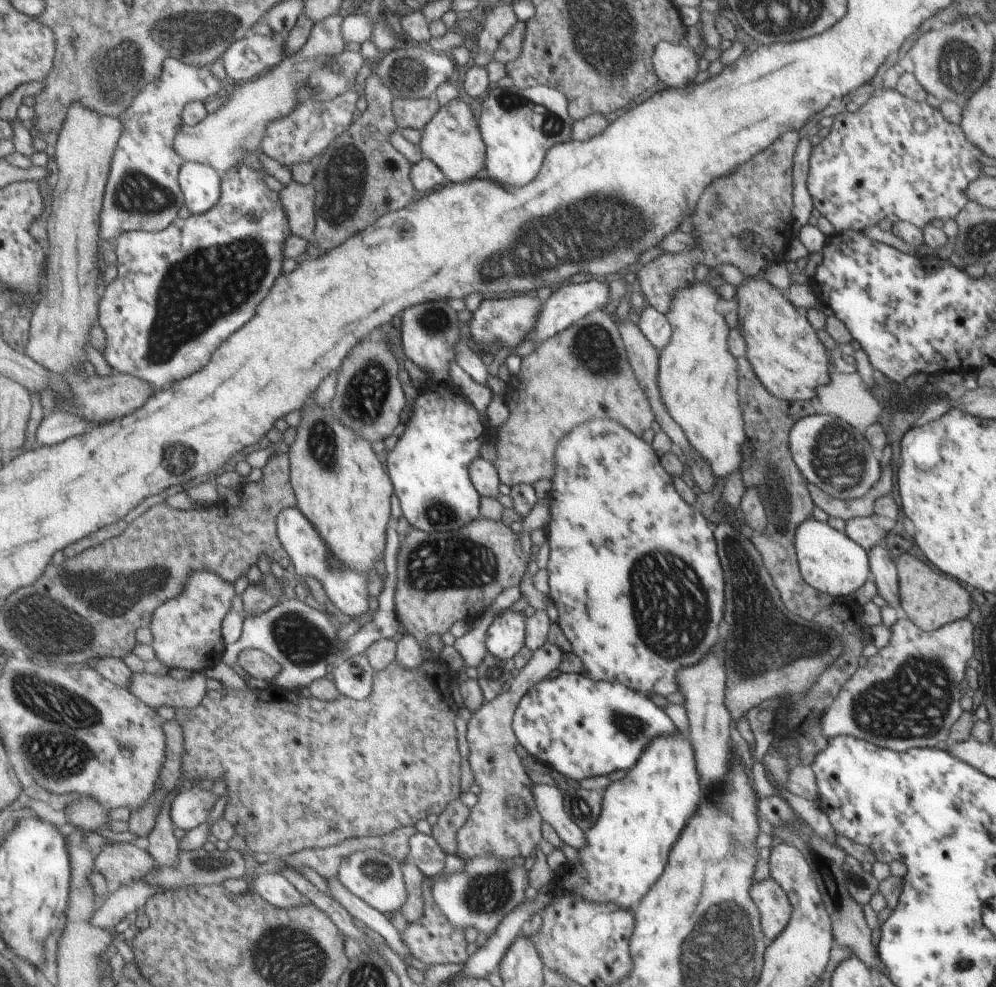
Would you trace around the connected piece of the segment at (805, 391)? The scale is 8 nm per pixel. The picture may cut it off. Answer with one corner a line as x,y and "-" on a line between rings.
745,275
748,281
737,286
738,325
746,344
746,356
753,371
776,399
811,400
816,388
829,382
827,352
815,338
805,316
797,314
788,300
768,282

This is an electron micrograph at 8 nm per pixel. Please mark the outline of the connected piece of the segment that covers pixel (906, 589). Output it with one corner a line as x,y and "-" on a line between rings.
904,554
895,560
895,566
900,577
900,613
908,616
922,631
941,629
947,623
967,618
973,606
977,607
971,600
971,590
967,590
963,582
943,574
942,570
935,570
935,566
925,564
922,559

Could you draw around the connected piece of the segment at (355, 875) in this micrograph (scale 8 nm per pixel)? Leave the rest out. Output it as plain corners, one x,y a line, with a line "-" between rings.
365,850
361,853
352,853
343,859
338,874
337,878
347,887
348,893
381,914
399,910
407,898
400,864
379,851

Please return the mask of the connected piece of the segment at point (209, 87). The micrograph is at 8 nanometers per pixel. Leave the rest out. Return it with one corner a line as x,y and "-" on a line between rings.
170,58
164,62
160,77
152,83
147,83
138,95
130,102
118,120
123,125
123,132
118,149
112,162
110,178
106,188
102,208
101,240
118,239
127,231
159,232
173,224
179,216
179,210
186,204
184,192
180,187
178,174
185,161
174,146
178,132
183,128
182,114
184,108
192,102
207,100
208,96
215,96
221,92
222,80
219,80
209,65
194,65
181,59

